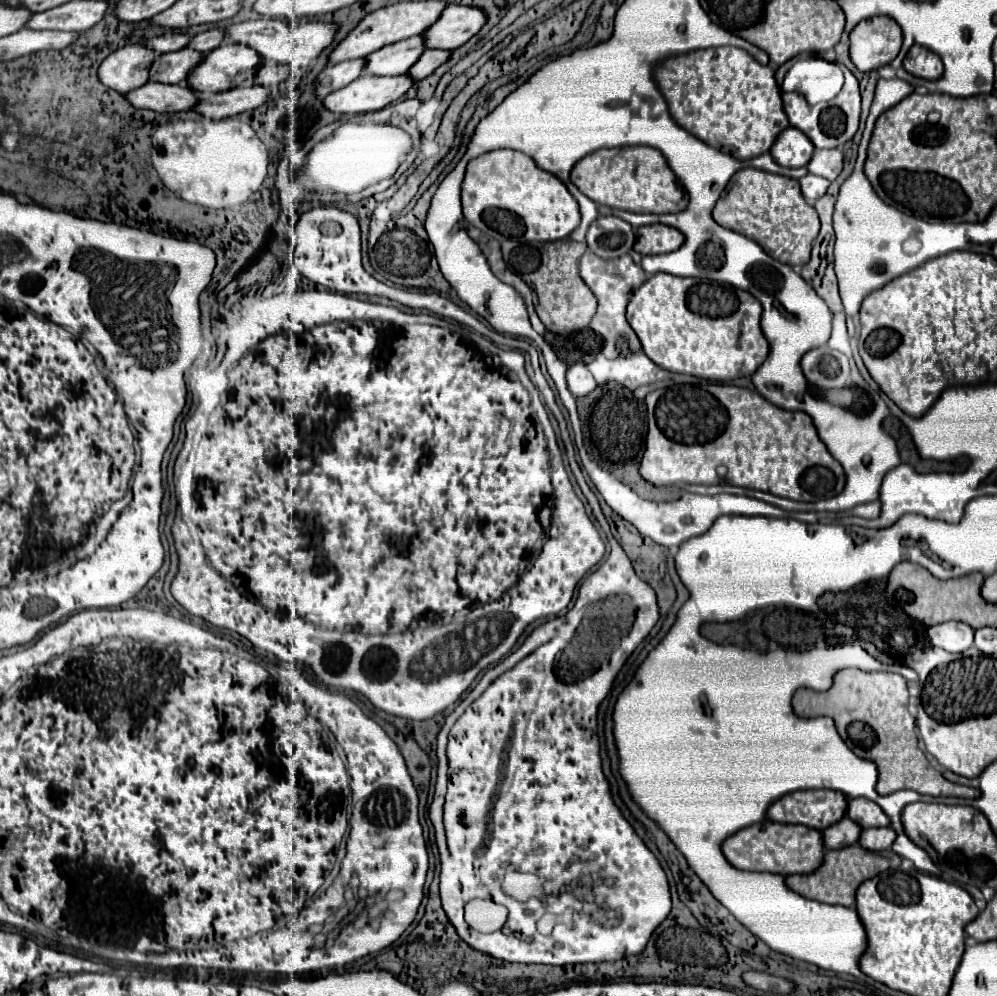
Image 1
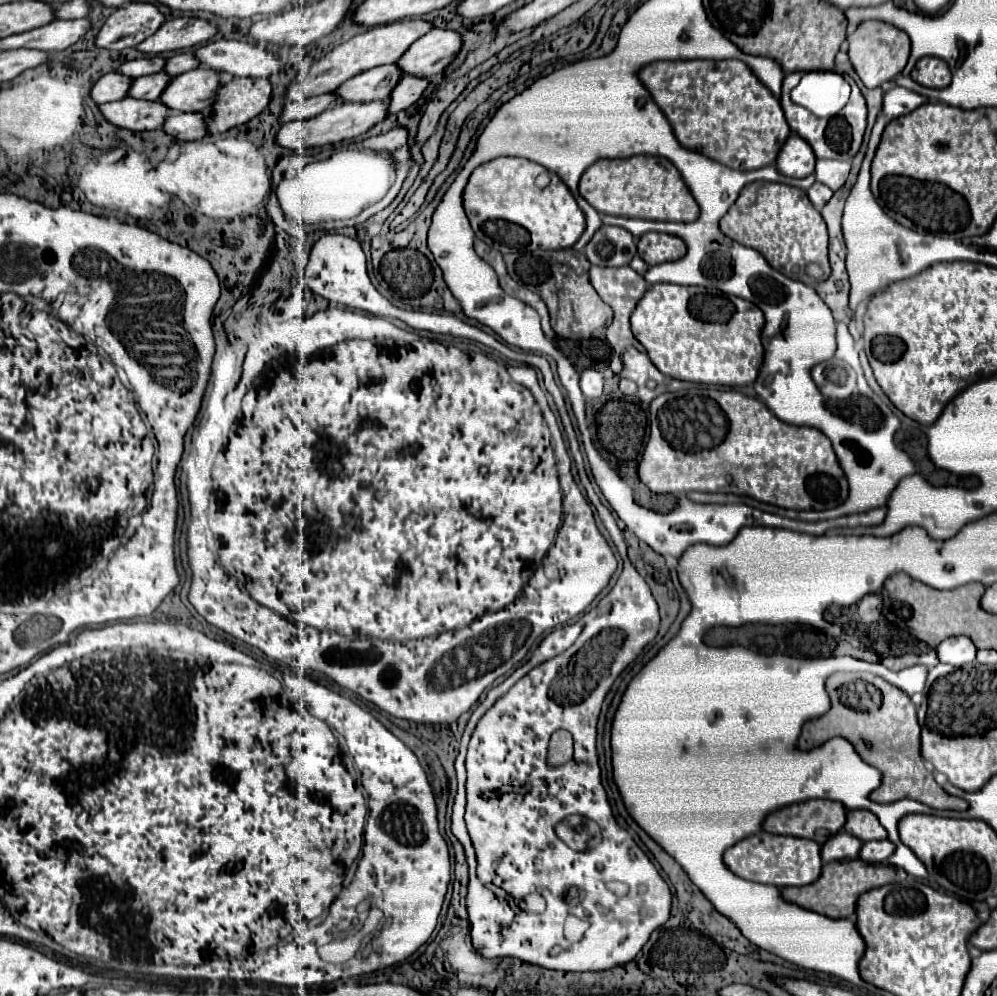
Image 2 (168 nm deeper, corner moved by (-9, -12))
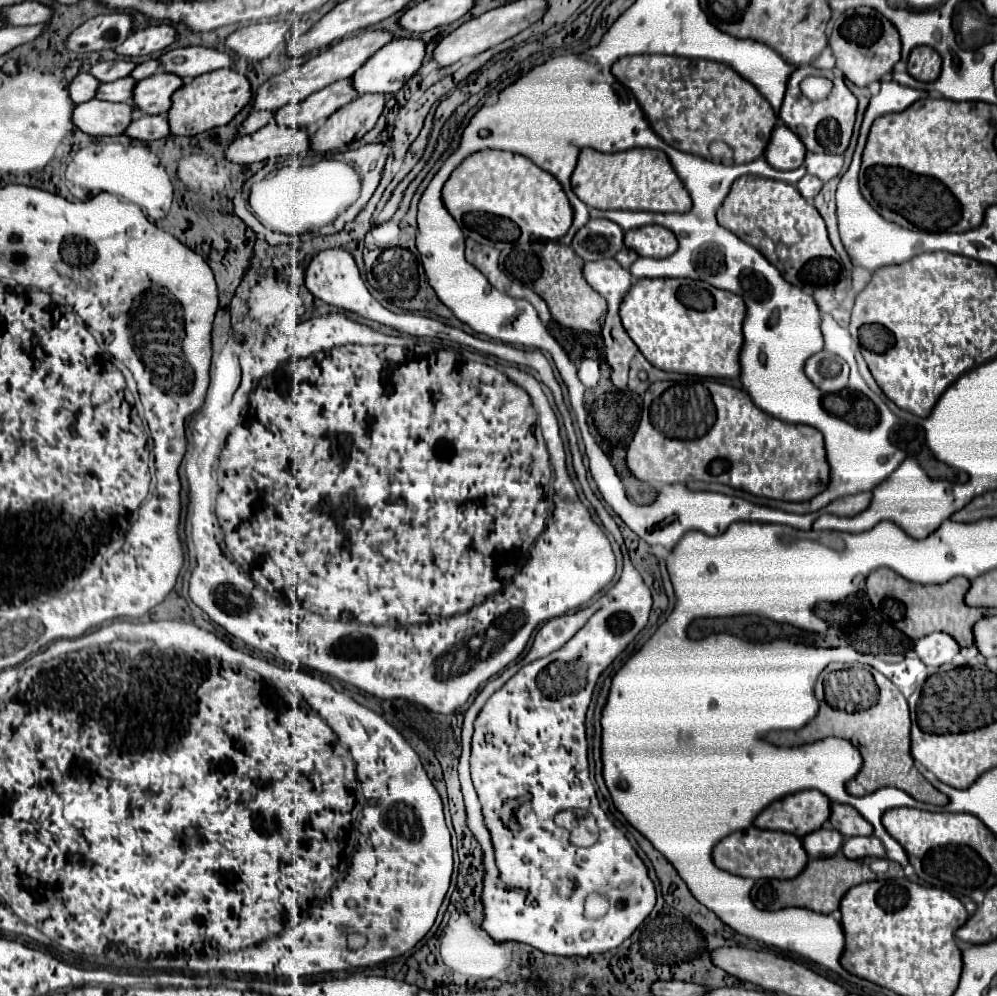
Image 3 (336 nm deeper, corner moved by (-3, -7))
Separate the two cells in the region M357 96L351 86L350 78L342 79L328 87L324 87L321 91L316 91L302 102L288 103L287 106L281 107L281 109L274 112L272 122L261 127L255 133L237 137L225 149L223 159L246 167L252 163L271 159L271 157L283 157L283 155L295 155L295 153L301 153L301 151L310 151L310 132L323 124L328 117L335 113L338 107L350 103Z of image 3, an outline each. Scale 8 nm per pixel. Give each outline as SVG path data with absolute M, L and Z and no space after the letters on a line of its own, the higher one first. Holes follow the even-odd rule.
M342 79L321 91L316 91L302 102L288 103L274 112L272 124L298 131L311 132L323 124L338 107L357 98L350 79Z
M270 122L255 133L237 137L225 149L223 159L246 167L271 157L310 151L309 139L310 132L280 127Z

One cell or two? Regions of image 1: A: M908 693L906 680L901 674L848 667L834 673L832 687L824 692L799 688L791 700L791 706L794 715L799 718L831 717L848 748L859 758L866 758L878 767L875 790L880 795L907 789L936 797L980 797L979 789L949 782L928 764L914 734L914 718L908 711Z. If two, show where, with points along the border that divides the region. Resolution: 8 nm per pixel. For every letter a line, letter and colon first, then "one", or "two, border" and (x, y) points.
A: one

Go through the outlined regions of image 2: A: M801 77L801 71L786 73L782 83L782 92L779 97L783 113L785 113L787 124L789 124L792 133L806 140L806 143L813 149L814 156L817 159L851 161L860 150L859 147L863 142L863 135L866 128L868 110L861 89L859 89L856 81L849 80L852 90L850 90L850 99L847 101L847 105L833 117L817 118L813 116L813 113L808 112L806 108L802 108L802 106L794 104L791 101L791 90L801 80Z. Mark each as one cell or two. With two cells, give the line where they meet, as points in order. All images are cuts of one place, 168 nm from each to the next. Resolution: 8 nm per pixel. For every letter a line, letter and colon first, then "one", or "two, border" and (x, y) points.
A: one

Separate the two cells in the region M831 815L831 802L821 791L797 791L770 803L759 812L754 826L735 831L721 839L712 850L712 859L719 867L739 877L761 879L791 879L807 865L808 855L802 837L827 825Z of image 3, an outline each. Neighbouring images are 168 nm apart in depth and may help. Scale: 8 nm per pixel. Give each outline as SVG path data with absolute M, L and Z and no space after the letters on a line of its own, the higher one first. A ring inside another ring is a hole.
M803 790L770 803L768 807L759 812L755 819L754 827L783 831L784 833L791 833L791 835L802 838L807 834L811 834L812 831L818 830L821 826L827 825L830 815L831 802L827 796L823 795L819 790Z
M751 826L735 831L721 839L712 850L712 859L719 867L739 877L761 879L791 879L799 875L807 865L808 855L803 848L802 838L783 831L759 829Z

